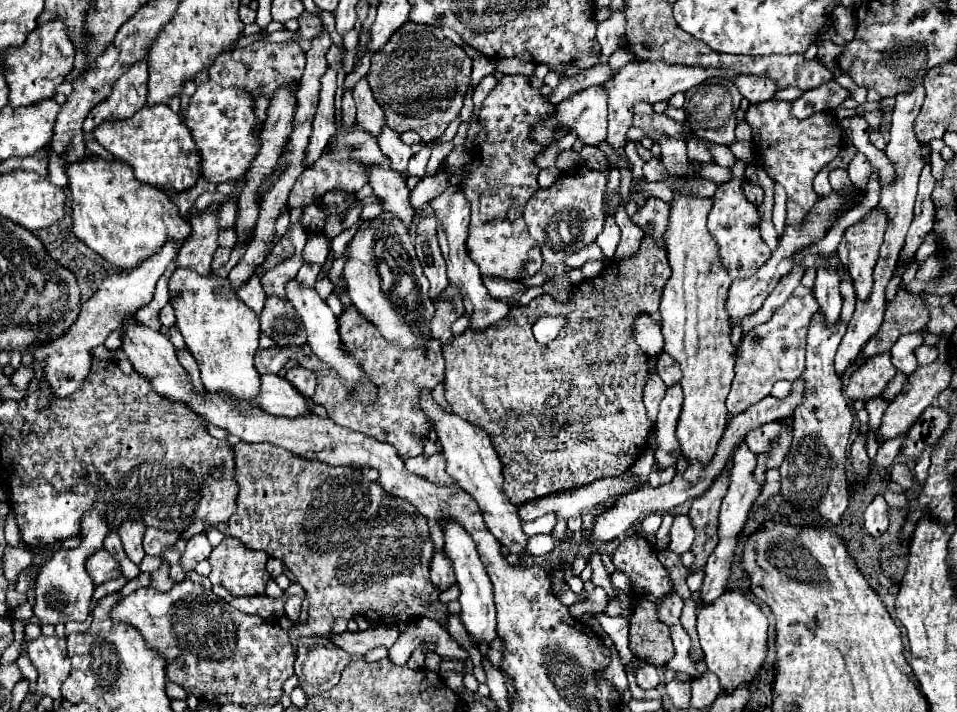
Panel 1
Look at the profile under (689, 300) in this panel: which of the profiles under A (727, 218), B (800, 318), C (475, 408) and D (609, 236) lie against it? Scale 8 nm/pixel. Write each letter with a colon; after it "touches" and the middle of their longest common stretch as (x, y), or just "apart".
A: touches (717, 242)
B: touches (731, 383)
C: touches (665, 284)
D: apart

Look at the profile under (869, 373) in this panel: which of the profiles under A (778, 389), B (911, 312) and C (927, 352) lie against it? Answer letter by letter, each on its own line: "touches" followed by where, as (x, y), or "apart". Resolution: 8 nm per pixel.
A: apart
B: touches (877, 354)
C: apart

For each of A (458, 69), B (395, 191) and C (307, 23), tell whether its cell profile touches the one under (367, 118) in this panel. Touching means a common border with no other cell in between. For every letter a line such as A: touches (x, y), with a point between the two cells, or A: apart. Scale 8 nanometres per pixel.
A: touches (375, 100)
B: apart
C: apart

